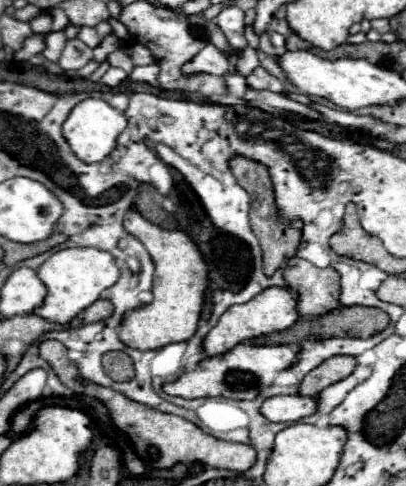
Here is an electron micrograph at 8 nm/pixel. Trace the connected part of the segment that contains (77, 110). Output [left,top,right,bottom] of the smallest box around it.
[63,99,127,163]

